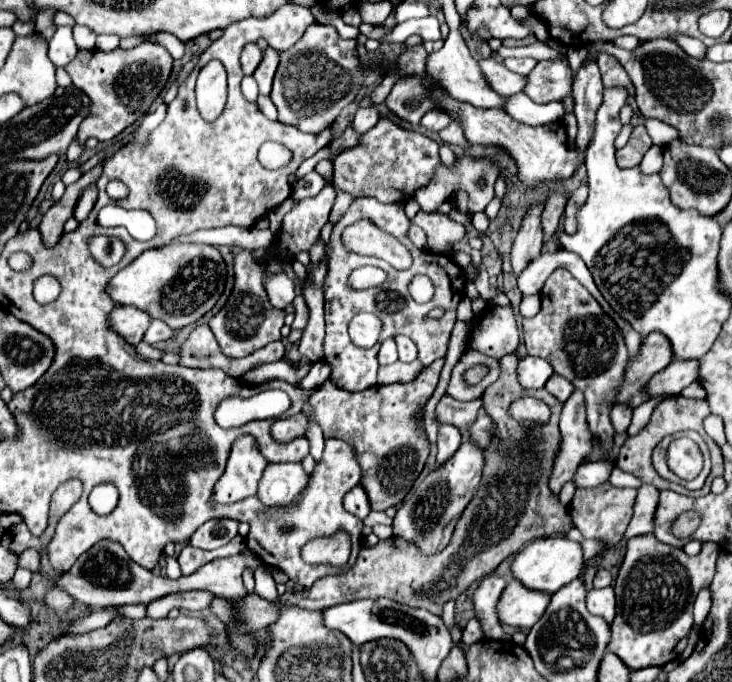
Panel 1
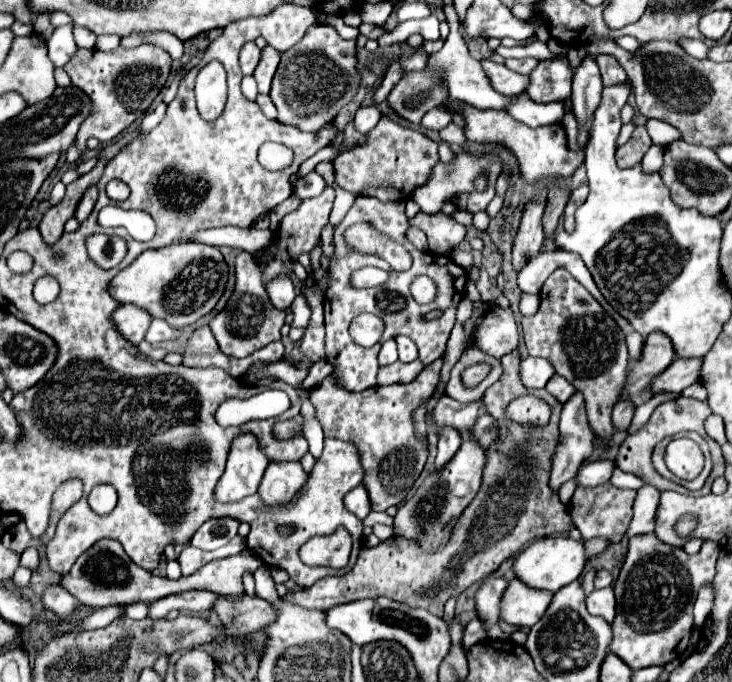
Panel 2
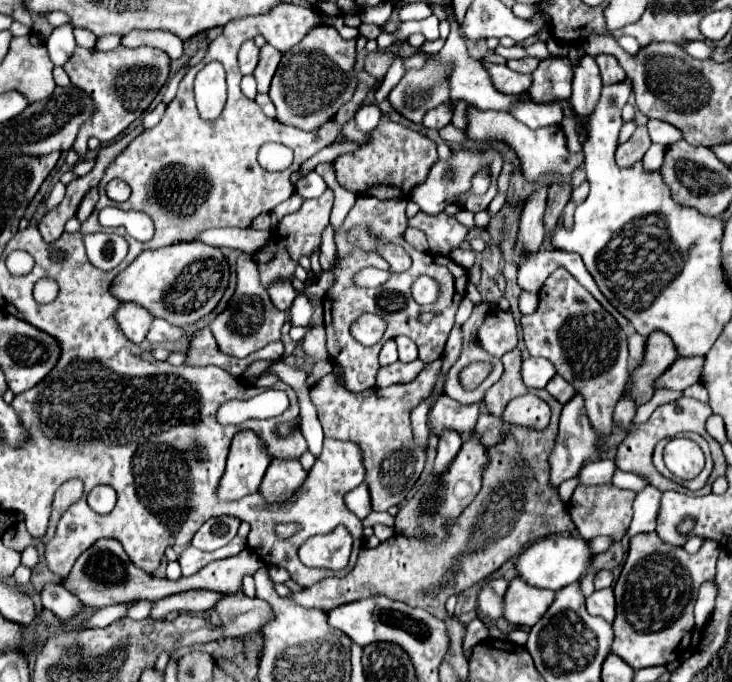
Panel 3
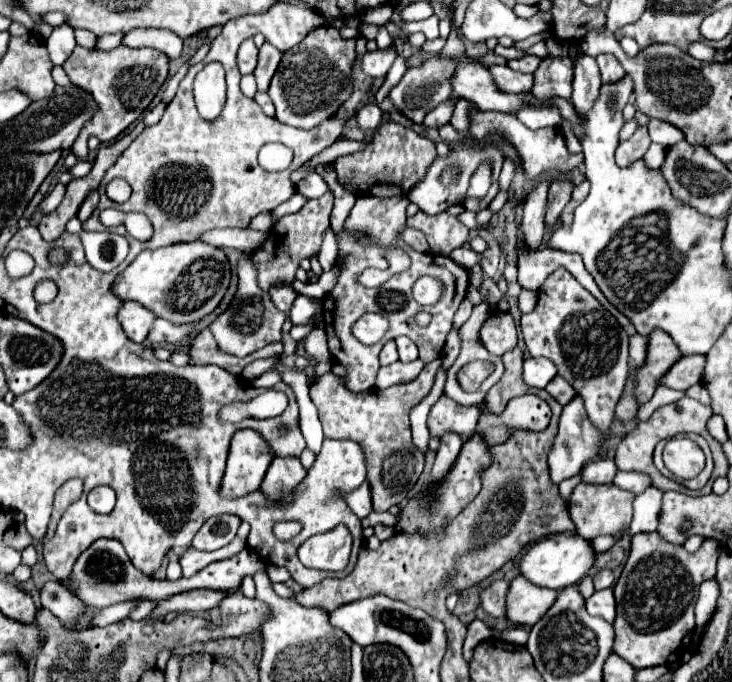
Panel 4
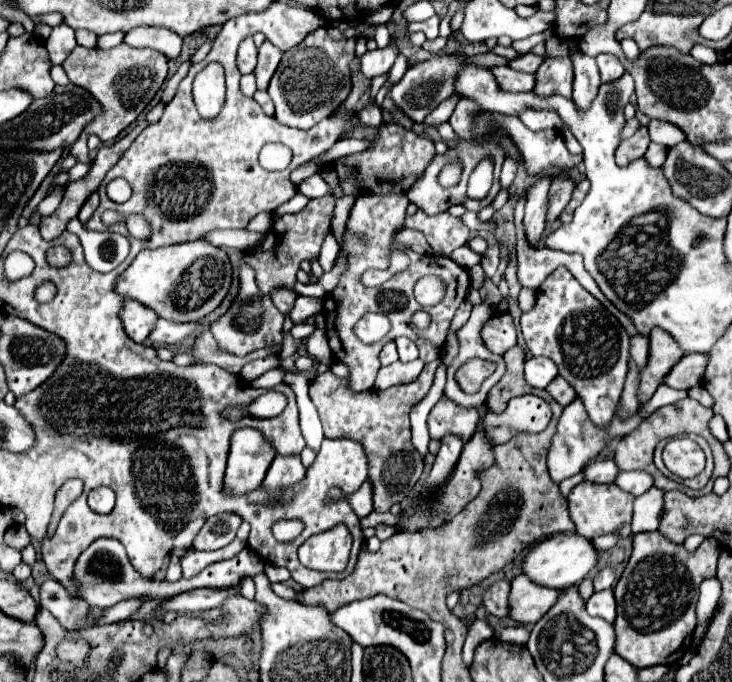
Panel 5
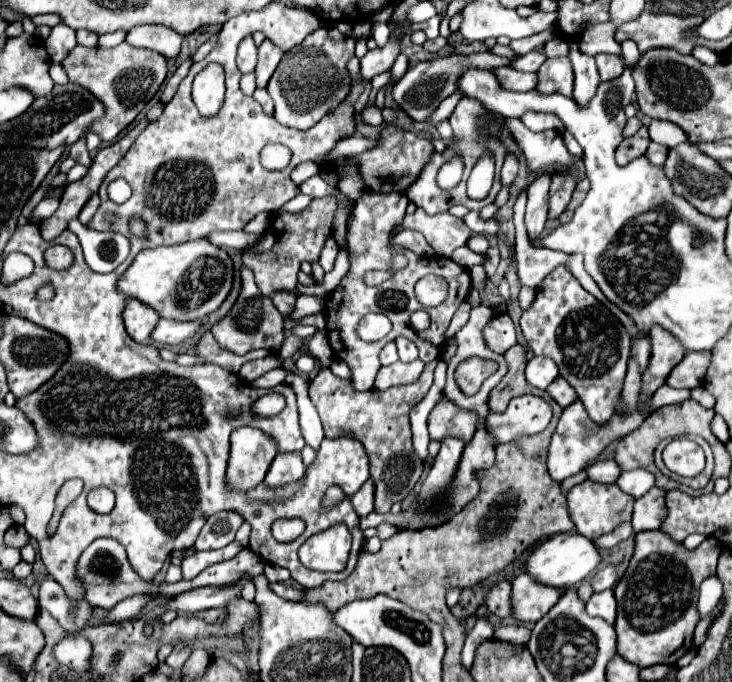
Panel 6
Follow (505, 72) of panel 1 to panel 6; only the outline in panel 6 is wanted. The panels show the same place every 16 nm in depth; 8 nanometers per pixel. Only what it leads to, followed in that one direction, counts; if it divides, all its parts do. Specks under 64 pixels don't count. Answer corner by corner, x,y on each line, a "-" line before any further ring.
498,68
494,70
494,74
498,76
498,82
502,84
502,88
512,90
512,92
528,92
536,88
536,72
520,72
514,68

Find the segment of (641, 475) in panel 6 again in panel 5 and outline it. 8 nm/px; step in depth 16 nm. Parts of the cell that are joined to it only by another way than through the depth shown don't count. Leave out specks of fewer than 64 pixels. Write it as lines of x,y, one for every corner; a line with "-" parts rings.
632,470
632,472
620,472
616,478
616,484
634,496
638,497
654,486
654,478
644,470

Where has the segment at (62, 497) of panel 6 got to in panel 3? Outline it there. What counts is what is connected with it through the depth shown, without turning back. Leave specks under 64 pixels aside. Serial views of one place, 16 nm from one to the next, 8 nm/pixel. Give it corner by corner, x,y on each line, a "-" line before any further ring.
68,480
68,482
64,482
64,484
56,490
56,494
54,494
54,506
52,506
52,516
50,516
50,524
48,524
48,532
46,532
44,540
50,540
50,538
52,538
60,516
62,516
62,514
68,510
68,506
74,504
80,496
82,496
82,482
80,482
80,480

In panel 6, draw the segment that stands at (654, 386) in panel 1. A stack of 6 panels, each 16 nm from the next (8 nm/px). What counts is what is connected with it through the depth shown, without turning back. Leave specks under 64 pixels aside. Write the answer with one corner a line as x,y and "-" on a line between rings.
688,352
684,360
672,370
666,384
670,388
698,388
704,382
704,372
708,370
708,360
712,352

